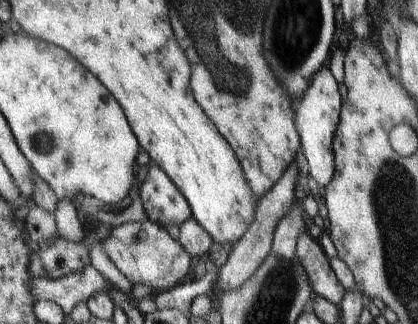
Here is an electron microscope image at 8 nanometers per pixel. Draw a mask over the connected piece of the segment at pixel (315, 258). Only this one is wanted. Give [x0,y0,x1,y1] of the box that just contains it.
[295,232,345,306]

